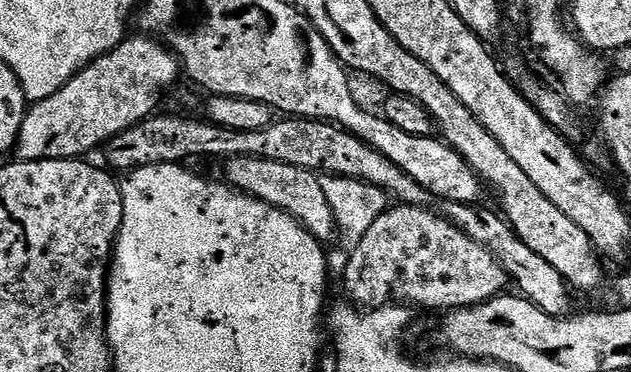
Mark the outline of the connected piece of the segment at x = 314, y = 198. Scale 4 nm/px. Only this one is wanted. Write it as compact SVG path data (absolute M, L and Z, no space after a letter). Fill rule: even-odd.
M260 157L231 158L225 165L227 165L224 171L225 180L235 190L288 212L302 224L306 231L312 233L324 245L337 238L335 217L322 190L321 178L315 172Z

